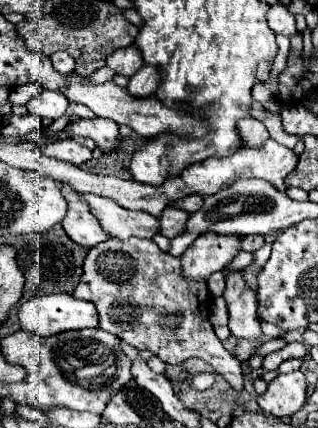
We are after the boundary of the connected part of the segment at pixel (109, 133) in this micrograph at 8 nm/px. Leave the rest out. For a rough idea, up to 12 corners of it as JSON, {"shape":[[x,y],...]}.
{"shape":[[81,119],[46,137],[91,137],[103,153],[121,143],[111,119]]}

